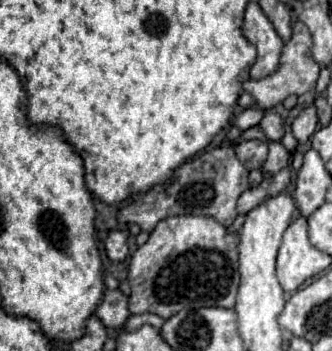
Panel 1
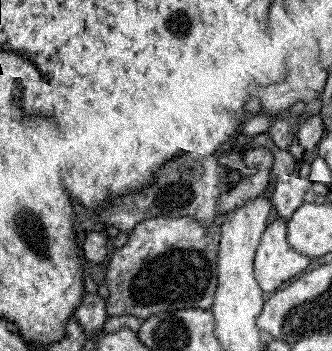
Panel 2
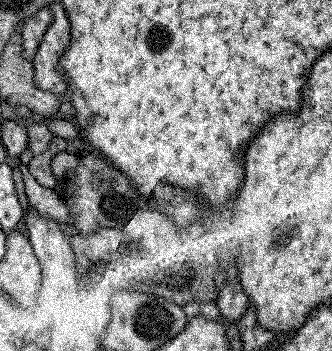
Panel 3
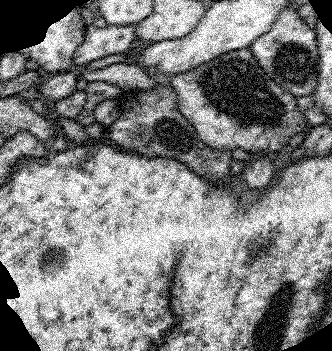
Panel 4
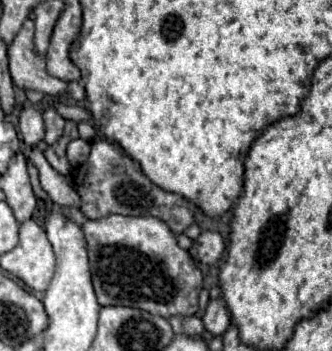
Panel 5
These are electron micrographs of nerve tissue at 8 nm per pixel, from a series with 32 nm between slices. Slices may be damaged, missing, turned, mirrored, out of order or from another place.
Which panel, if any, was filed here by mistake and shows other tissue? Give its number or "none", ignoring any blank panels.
none

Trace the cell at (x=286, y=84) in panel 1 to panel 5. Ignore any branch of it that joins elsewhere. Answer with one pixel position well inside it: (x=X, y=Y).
(x=27, y=70)

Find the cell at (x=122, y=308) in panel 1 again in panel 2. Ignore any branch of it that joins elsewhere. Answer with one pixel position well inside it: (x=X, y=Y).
(x=91, y=316)

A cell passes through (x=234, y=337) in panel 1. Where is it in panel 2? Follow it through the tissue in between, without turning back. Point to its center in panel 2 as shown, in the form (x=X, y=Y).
(x=185, y=338)

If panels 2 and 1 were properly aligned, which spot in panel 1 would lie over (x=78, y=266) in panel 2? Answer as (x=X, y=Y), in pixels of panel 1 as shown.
(x=100, y=265)

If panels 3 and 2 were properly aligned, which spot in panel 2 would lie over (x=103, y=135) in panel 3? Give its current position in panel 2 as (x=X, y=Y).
(x=219, y=129)

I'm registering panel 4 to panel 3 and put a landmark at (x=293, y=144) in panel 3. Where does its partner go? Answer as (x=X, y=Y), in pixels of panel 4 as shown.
(x=203, y=299)

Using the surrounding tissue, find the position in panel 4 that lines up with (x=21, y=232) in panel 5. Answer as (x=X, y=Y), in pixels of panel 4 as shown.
(x=143, y=21)

